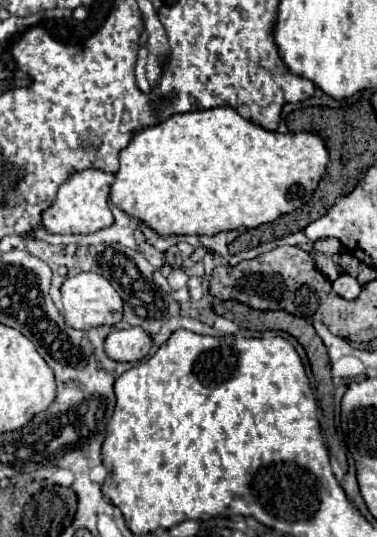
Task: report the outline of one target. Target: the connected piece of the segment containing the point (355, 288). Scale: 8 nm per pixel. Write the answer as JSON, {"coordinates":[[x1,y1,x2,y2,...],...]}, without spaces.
{"coordinates":[[341,273,335,281,333,281,333,291,345,299,355,299,361,291,361,285,355,277,347,275,347,273]]}

